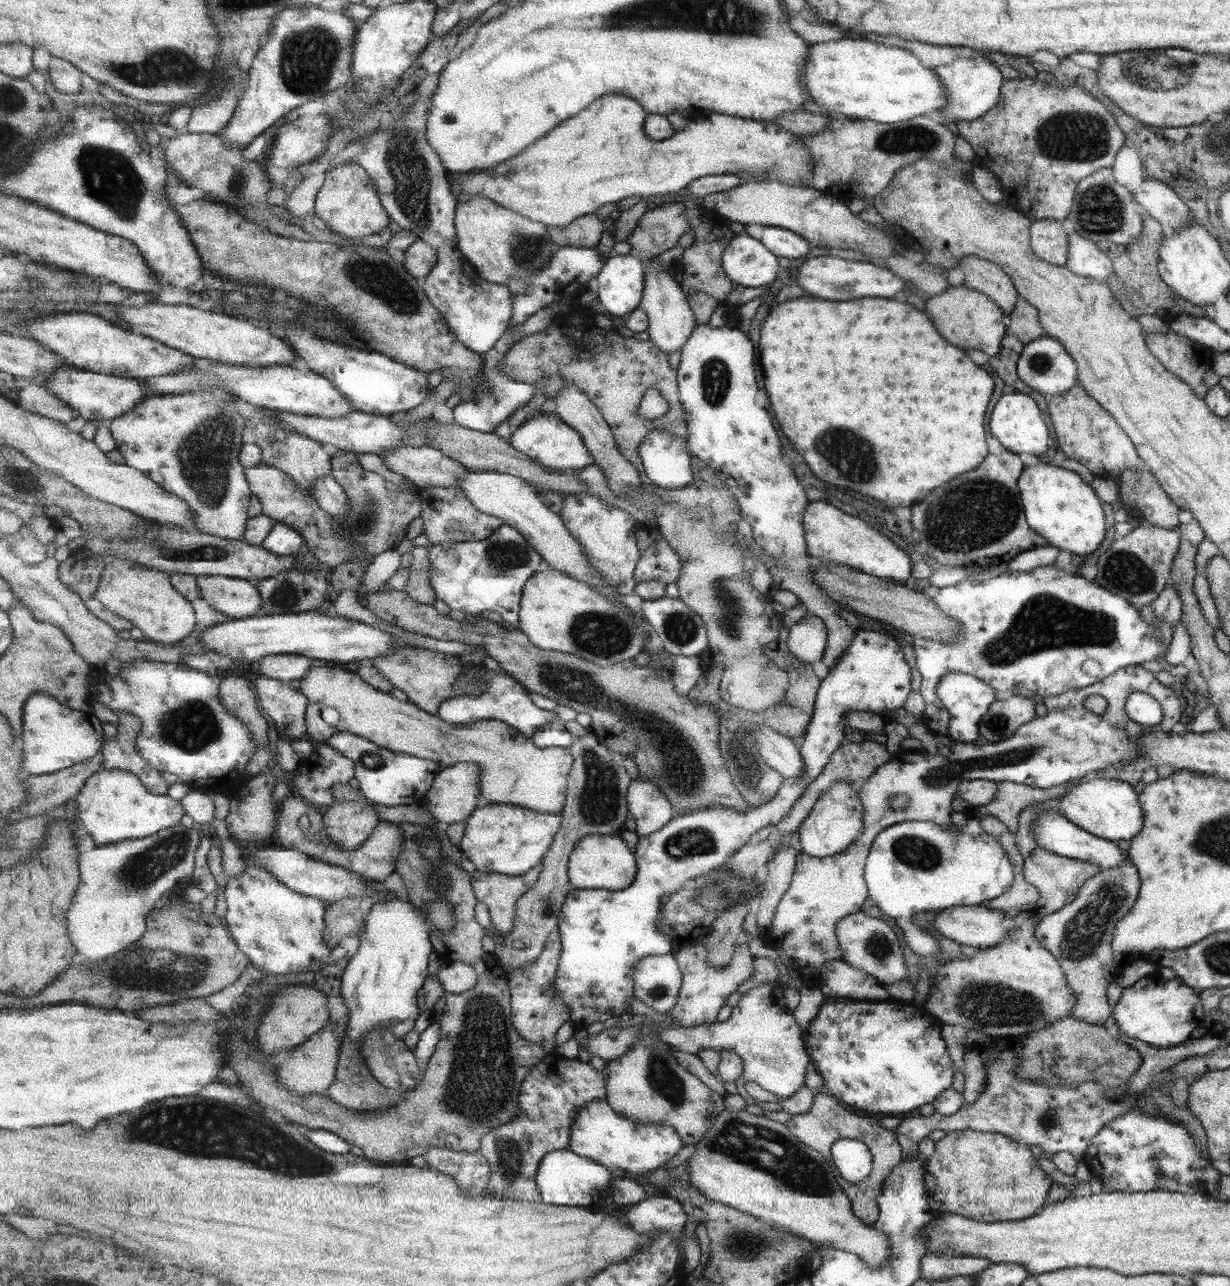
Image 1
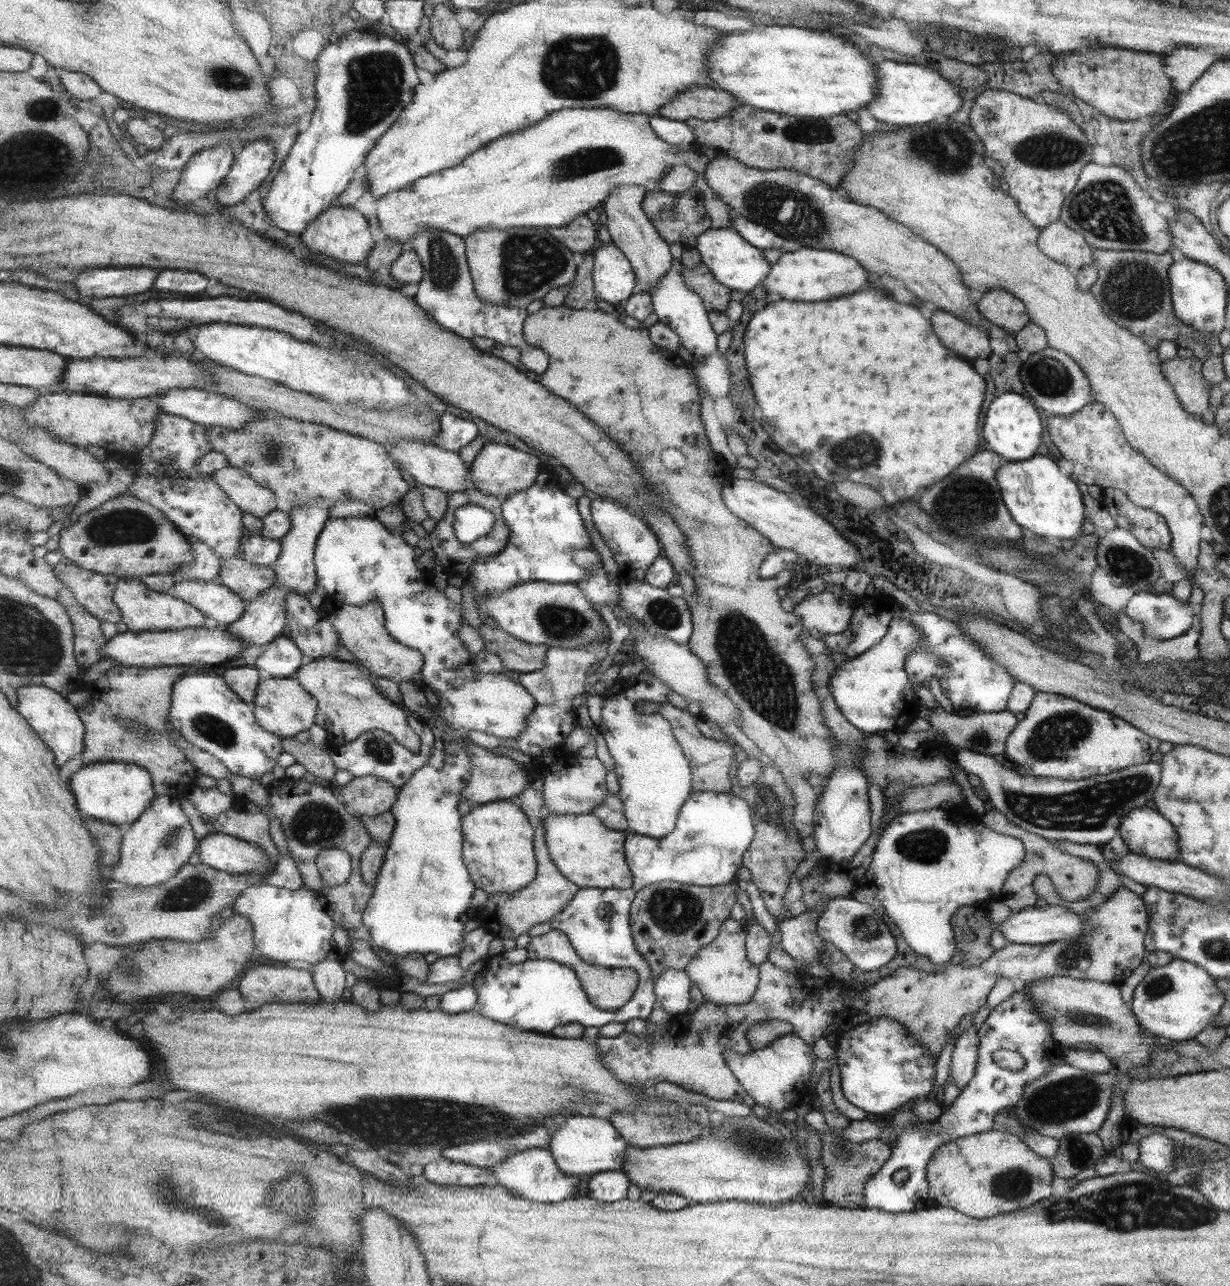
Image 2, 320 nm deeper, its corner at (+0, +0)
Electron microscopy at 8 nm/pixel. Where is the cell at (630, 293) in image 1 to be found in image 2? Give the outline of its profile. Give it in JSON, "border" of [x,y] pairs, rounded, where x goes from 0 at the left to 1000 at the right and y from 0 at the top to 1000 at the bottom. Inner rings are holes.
{"border":[[[488,189],[483,194],[485,228],[495,236],[511,233],[516,227],[517,212],[510,198],[499,189]]]}

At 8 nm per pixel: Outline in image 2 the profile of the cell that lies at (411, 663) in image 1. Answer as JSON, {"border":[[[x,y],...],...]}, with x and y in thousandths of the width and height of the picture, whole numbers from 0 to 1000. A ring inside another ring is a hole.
{"border":[[[267,465],[261,474],[263,481],[268,482],[275,490],[279,502],[290,512],[298,521],[304,523],[308,526],[316,527],[321,530],[336,530],[345,533],[343,521],[346,516],[344,508],[333,504],[316,493],[315,477],[311,476],[307,468],[301,468],[295,471],[287,471]]]}

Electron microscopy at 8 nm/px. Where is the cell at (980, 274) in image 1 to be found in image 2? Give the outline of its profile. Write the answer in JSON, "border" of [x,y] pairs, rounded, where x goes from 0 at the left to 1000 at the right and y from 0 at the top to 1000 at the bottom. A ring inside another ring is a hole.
{"border":[[[814,225],[799,228],[792,238],[798,247],[815,256],[819,260],[828,259],[837,250],[837,246],[835,246],[830,233]]]}

